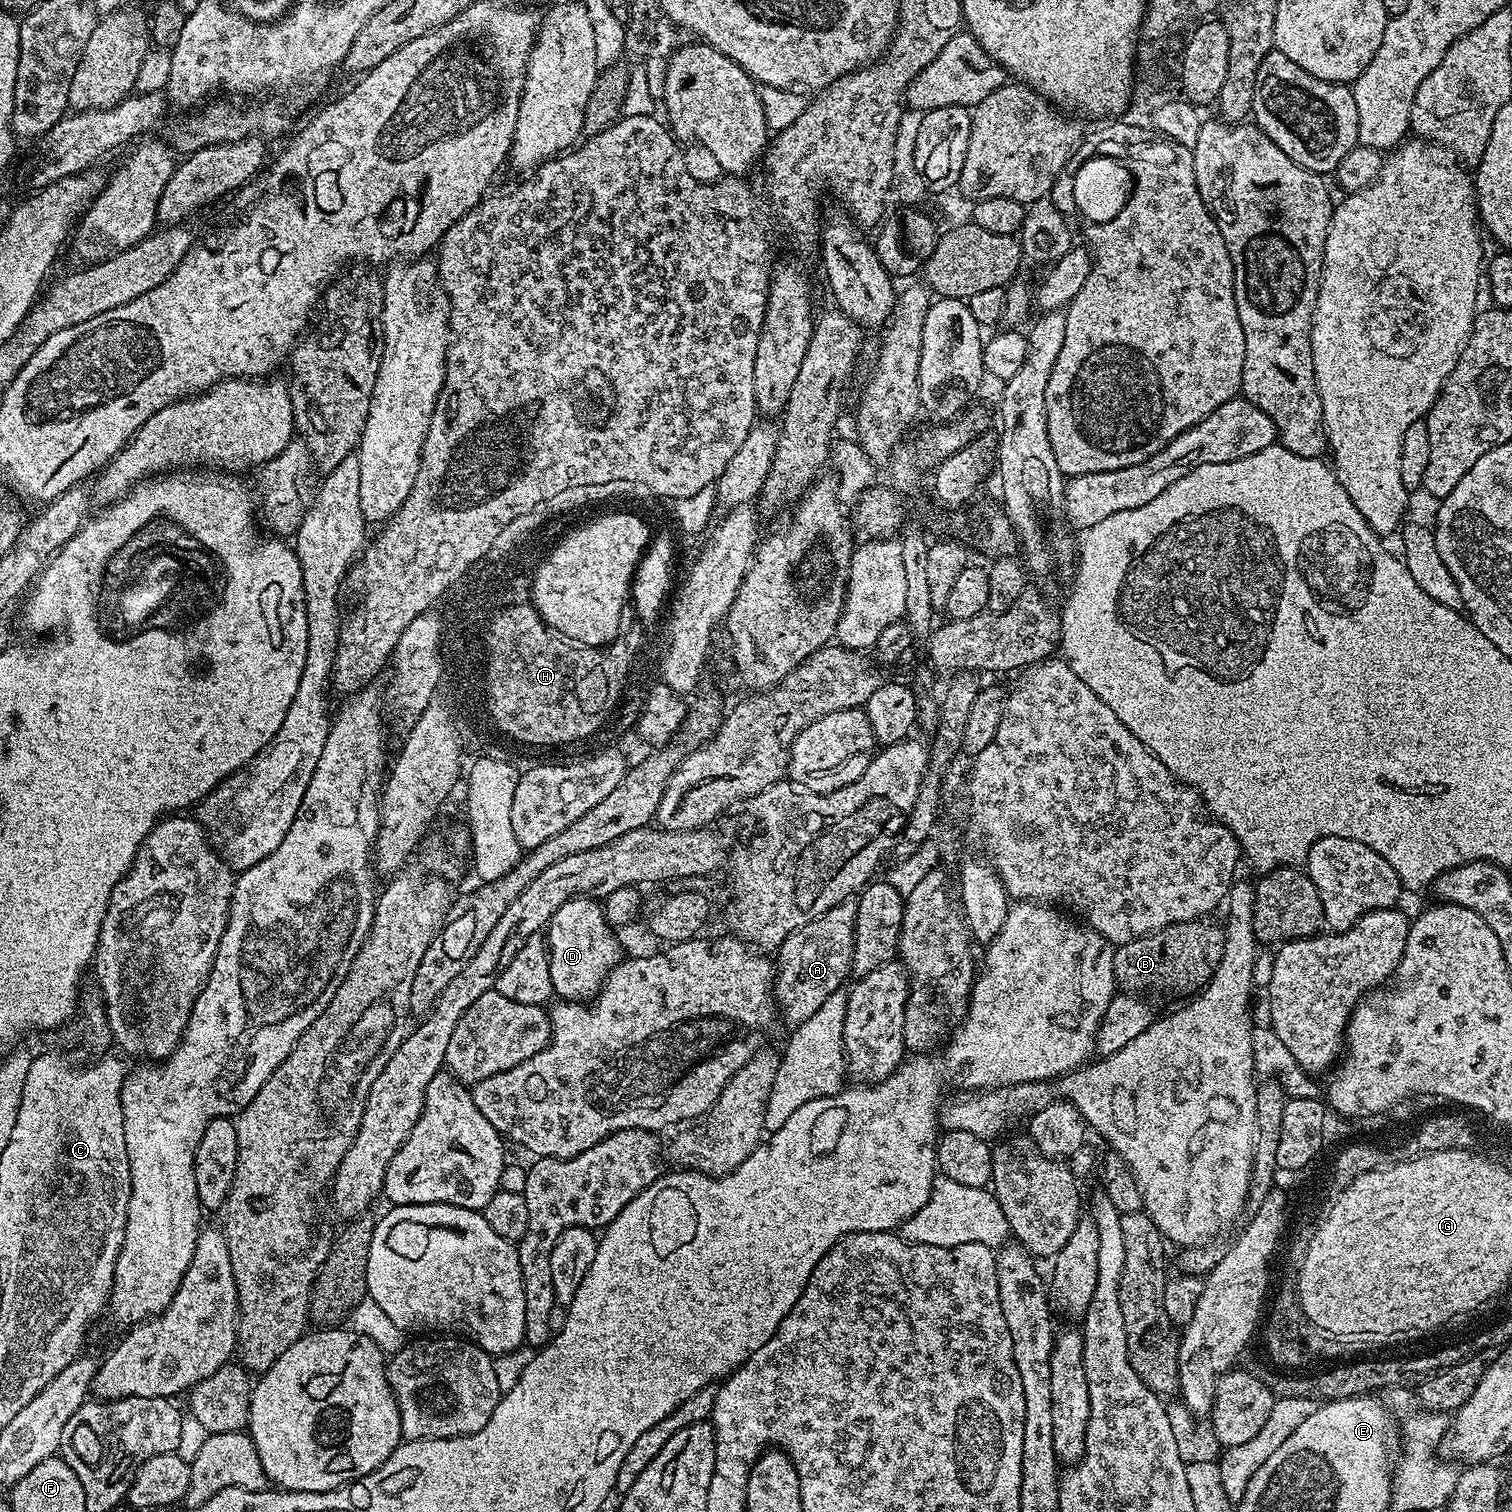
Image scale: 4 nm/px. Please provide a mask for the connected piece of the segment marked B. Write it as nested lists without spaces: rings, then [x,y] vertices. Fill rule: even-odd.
[[[1201,918],[1167,924],[1162,930],[1119,945],[1112,953],[1117,989],[1128,994],[1148,994],[1146,992],[1191,993],[1203,988],[1214,974],[1218,962],[1222,962],[1224,945],[1223,927],[1210,921]]]

